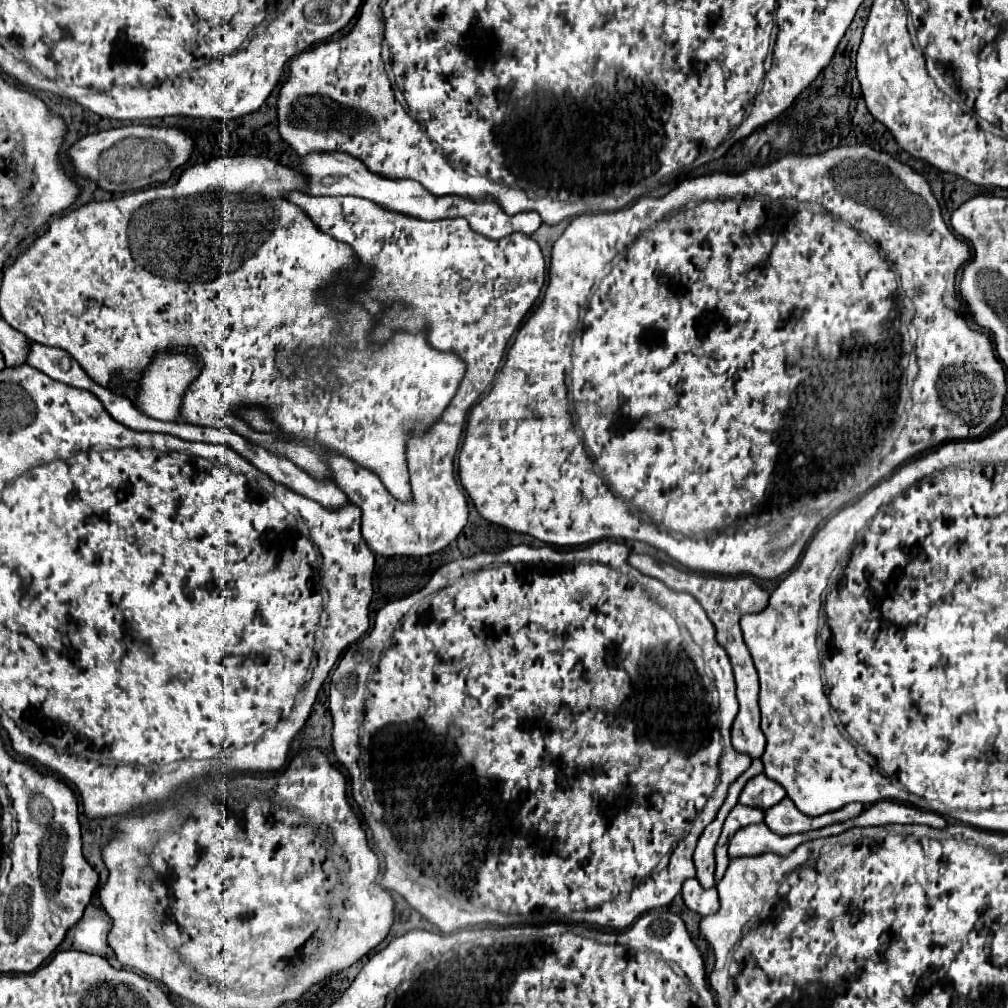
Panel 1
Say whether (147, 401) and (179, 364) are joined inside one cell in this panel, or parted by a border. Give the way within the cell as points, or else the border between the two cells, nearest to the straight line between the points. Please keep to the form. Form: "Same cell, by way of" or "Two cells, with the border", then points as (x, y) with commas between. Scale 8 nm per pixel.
Same cell, by way of (165, 364)

